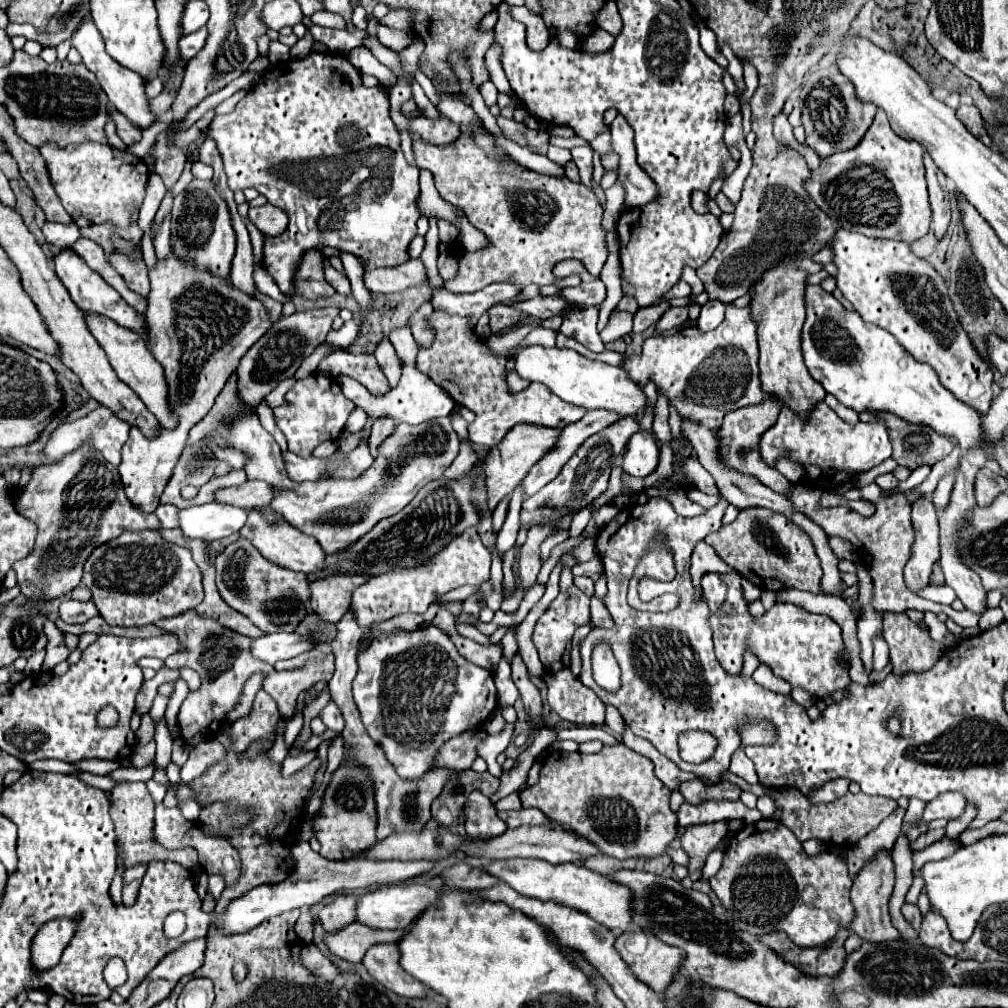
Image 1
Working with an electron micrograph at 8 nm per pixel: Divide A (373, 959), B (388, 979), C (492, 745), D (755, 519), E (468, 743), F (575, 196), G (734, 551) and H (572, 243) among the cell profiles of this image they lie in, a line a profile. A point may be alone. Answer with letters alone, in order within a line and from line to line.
A B
C
D G
E
F H

